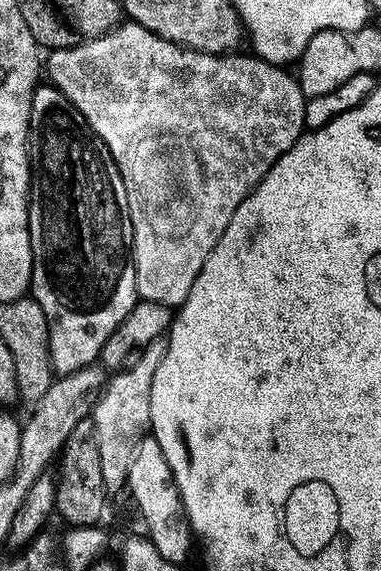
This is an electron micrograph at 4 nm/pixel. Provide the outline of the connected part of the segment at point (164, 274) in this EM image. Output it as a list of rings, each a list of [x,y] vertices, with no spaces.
[[[130,20],[119,24],[97,40],[89,40],[86,44],[74,48],[55,48],[48,53],[47,76],[49,72],[48,79],[53,87],[58,88],[80,110],[86,125],[107,145],[113,161],[119,166],[119,174],[127,190],[129,217],[133,223],[131,255],[137,275],[137,295],[142,300],[170,306],[180,306],[186,300],[195,278],[202,272],[204,262],[218,244],[239,202],[257,187],[258,182],[269,172],[271,165],[303,134],[306,97],[300,90],[297,76],[293,74],[288,76],[285,73],[288,71],[284,67],[269,64],[256,54],[241,55],[212,56],[206,52],[193,52],[190,48],[182,48],[170,40],[159,38],[151,30]]]

